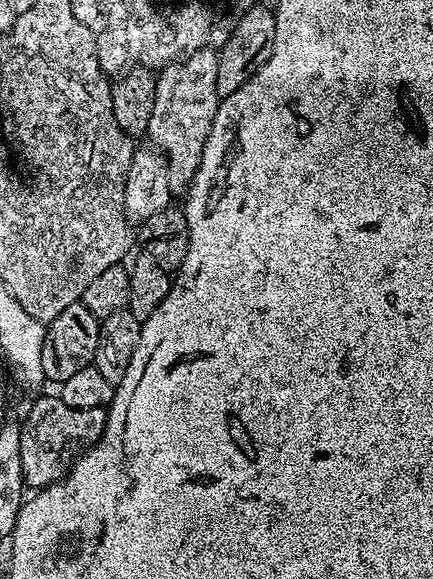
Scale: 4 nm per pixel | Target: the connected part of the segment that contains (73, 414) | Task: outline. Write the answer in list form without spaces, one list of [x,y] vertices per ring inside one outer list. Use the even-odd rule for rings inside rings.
[[[59,395],[38,398],[29,407],[20,425],[25,486],[29,490],[39,491],[61,481],[78,458],[98,443],[107,418],[107,409],[90,407],[90,411],[78,411],[76,407],[66,407]]]

